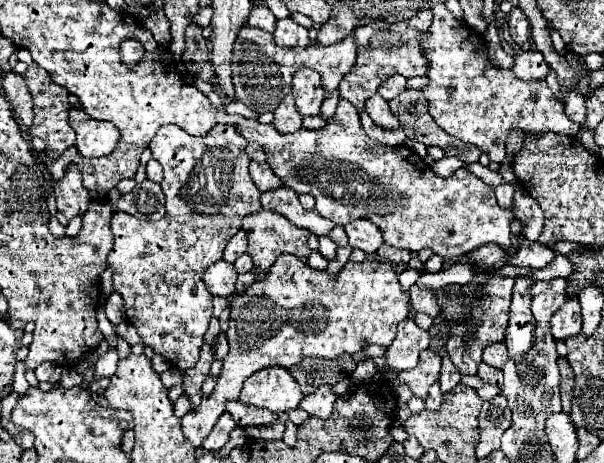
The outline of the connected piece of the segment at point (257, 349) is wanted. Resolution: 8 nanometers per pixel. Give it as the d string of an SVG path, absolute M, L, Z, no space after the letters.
M282 255L274 263L274 269L266 275L264 281L256 281L246 289L242 295L228 297L230 309L230 329L226 333L230 341L230 353L222 361L220 377L212 395L202 397L202 403L192 409L188 415L182 417L182 431L184 437L194 445L200 447L202 441L210 435L212 427L216 425L218 417L226 411L226 403L234 401L242 389L242 383L256 371L266 367L292 367L300 363L304 357L320 357L320 359L336 359L342 353L360 353L362 343L376 343L388 347L394 341L396 327L402 319L408 317L408 301L410 297L402 293L398 275L392 271L392 265L378 259L366 259L362 263L348 261L340 275L334 279L326 271L316 271L304 261L298 261L294 255Z

